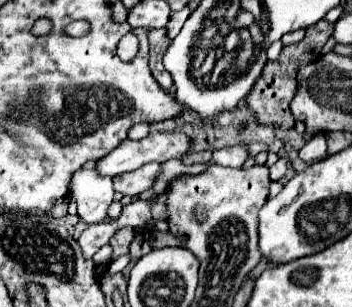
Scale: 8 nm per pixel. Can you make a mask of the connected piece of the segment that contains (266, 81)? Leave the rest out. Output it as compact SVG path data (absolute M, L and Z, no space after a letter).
M322 19L316 25L306 29L306 37L300 43L282 47L280 57L276 61L268 61L264 65L260 79L254 83L254 87L248 95L248 107L262 125L278 125L282 129L292 129L294 127L294 117L290 113L290 101L296 95L296 73L302 65L312 63L314 59L320 59L322 47L332 37L332 31L334 31L334 25Z

